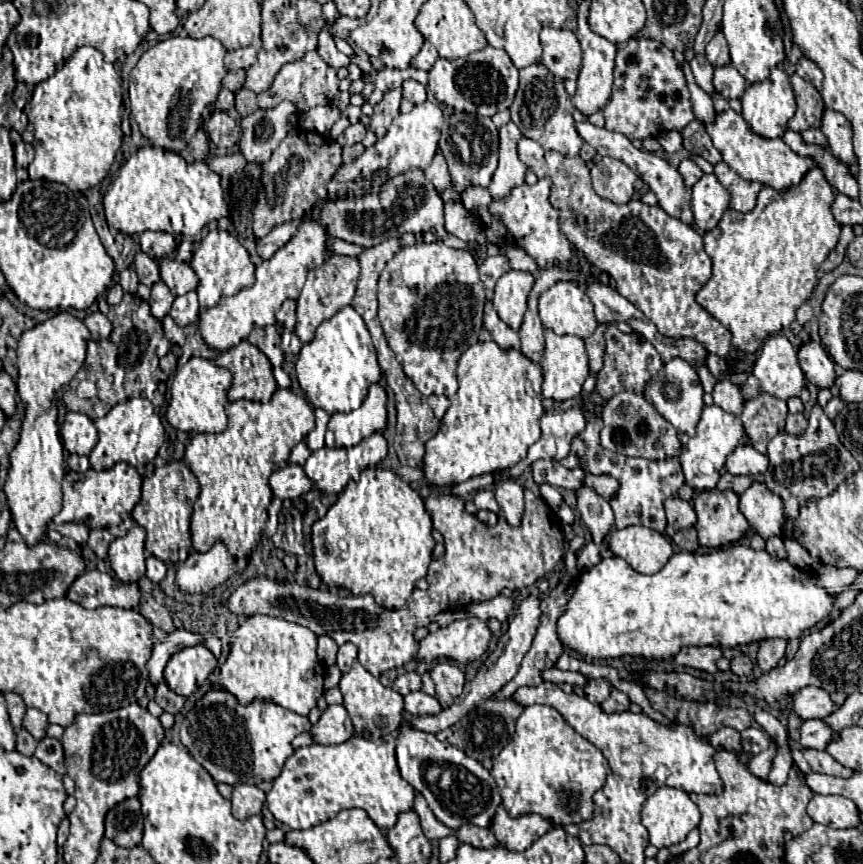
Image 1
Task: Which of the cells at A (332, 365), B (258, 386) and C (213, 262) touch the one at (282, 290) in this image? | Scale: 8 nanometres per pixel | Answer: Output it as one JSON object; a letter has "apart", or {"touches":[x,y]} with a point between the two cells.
{"A":"apart","B":{"touches":[234,345]},"C":{"touches":[234,293]}}

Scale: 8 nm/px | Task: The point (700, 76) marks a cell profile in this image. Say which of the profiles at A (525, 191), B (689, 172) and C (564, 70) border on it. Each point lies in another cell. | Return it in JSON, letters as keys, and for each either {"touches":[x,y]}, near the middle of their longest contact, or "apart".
{"A":"apart","B":"apart","C":"apart"}

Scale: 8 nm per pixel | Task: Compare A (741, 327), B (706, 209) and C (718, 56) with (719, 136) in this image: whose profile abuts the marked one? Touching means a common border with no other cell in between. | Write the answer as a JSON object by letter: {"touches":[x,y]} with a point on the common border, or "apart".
{"A":{"touches":[790,187]},"B":"apart","C":"apart"}

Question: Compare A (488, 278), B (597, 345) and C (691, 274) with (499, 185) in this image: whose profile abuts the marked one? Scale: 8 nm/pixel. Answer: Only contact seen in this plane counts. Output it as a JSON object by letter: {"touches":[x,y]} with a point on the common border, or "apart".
{"A":"apart","B":"apart","C":{"touches":[518,155]}}

